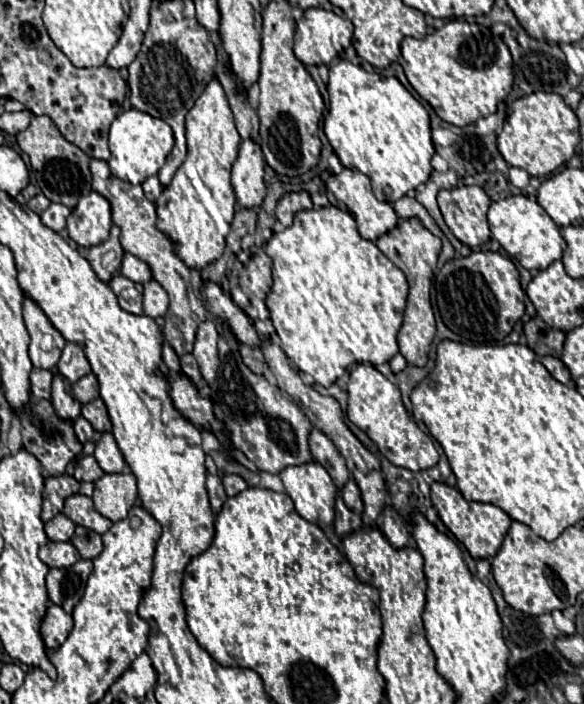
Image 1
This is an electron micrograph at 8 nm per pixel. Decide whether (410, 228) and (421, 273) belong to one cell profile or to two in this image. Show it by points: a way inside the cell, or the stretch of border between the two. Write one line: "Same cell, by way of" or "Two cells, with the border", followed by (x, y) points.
Same cell, by way of (417, 251)

